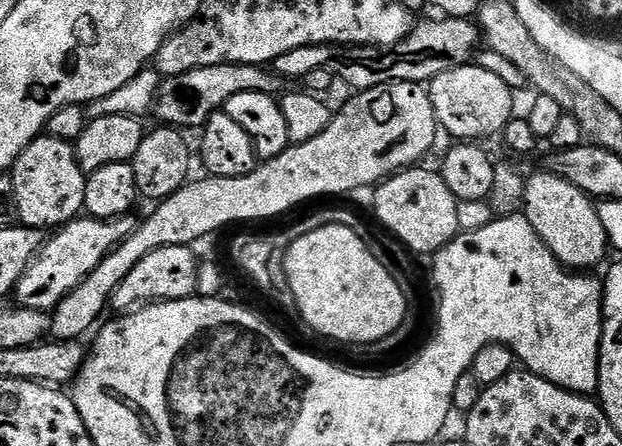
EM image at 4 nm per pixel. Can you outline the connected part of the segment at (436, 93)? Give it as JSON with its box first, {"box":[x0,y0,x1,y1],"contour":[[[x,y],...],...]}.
{"box":[426,64,514,140],"contour":[[[469,64],[466,66],[455,66],[450,68],[450,72],[442,72],[434,76],[431,82],[427,83],[426,89],[430,96],[430,104],[434,104],[436,120],[441,131],[453,134],[456,140],[484,140],[491,134],[499,135],[503,131],[504,125],[514,116],[512,110],[512,98],[514,91],[506,84],[502,84],[499,76],[494,76],[494,72],[486,72],[478,64]]]}

